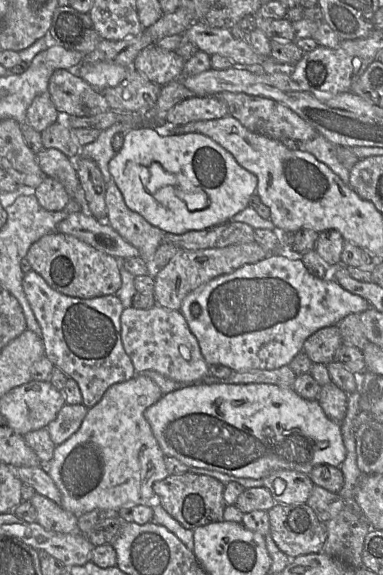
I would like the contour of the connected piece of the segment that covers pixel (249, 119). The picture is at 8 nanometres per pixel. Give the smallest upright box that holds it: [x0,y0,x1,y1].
[215,92,317,142]

